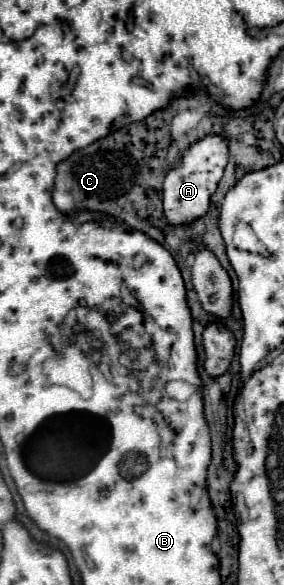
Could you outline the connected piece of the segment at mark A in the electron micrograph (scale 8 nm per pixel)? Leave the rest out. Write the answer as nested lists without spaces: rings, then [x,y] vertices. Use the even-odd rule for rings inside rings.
[[[206,135],[194,141],[182,155],[180,163],[166,173],[164,179],[164,213],[172,225],[182,225],[198,219],[210,207],[210,197],[228,163],[228,139],[222,135]]]

